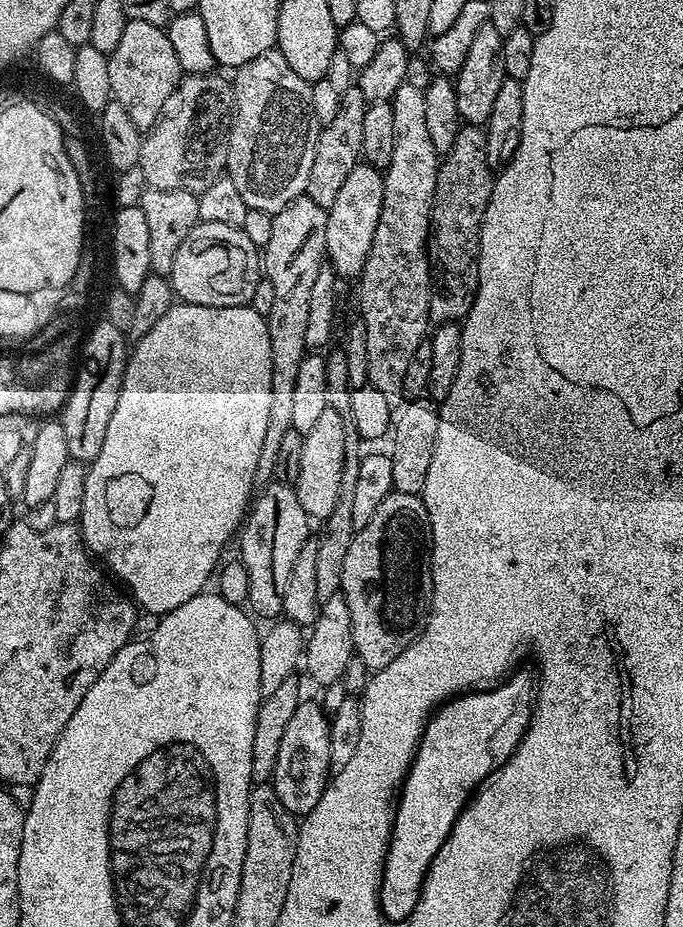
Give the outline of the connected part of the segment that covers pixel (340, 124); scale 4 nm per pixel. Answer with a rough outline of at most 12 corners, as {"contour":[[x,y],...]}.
{"contour":[[359,86],[340,93],[338,115],[320,129],[306,194],[334,206],[362,160]]}

